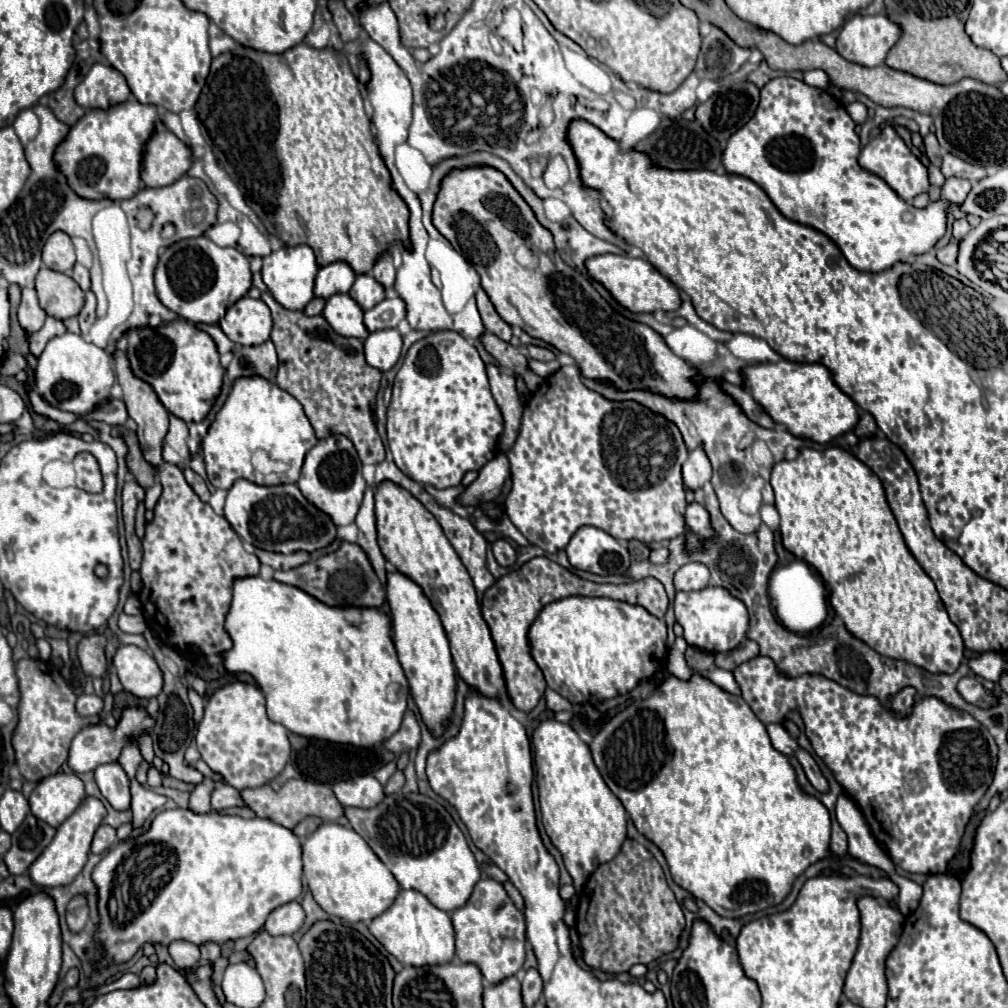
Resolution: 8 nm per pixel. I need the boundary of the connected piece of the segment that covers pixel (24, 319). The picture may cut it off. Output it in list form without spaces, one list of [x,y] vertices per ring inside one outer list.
[[[24,288],[22,290],[22,302],[20,302],[20,308],[18,308],[20,326],[28,334],[34,334],[34,332],[38,332],[44,326],[44,320],[46,320],[46,312],[38,306],[36,292]]]

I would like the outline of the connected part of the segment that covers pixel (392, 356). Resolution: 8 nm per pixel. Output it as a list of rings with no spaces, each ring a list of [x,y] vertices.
[[[394,328],[372,332],[364,340],[366,364],[380,372],[388,372],[398,362],[400,350],[402,350],[402,336]]]

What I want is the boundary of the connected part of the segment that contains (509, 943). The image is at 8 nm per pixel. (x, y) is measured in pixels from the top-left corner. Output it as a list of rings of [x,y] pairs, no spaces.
[[[480,878],[468,902],[454,910],[450,918],[456,932],[456,956],[462,962],[476,964],[490,984],[514,976],[522,968],[526,958],[526,920],[500,882]]]

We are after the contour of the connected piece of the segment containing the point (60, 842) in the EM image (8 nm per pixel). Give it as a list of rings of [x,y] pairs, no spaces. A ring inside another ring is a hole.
[[[86,796],[82,800],[82,804],[76,808],[76,812],[68,820],[64,820],[64,824],[58,826],[54,840],[48,844],[48,848],[44,848],[44,852],[38,856],[38,860],[28,870],[32,882],[40,888],[54,888],[54,886],[70,884],[82,872],[82,868],[88,860],[88,854],[90,854],[90,844],[92,844],[94,832],[102,824],[104,816],[106,816],[104,804],[94,796]]]

